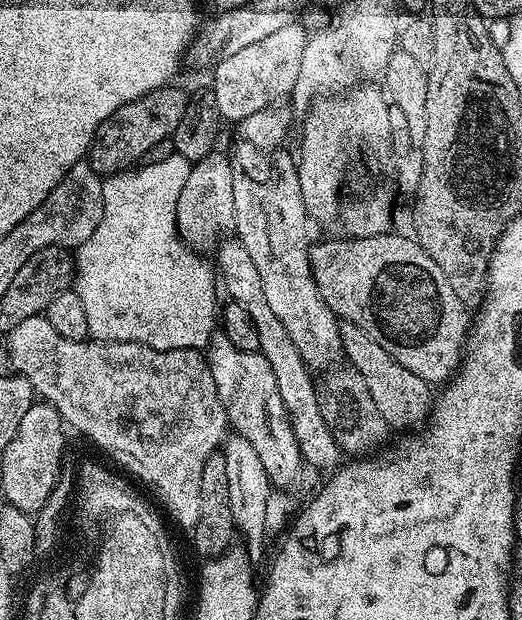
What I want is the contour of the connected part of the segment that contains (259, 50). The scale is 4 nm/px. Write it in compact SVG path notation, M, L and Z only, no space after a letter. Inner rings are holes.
M296 21L217 63L213 67L213 89L220 119L228 118L232 124L238 124L243 118L253 116L253 112L282 103L286 99L283 97L290 95L297 84L308 37L308 31Z

